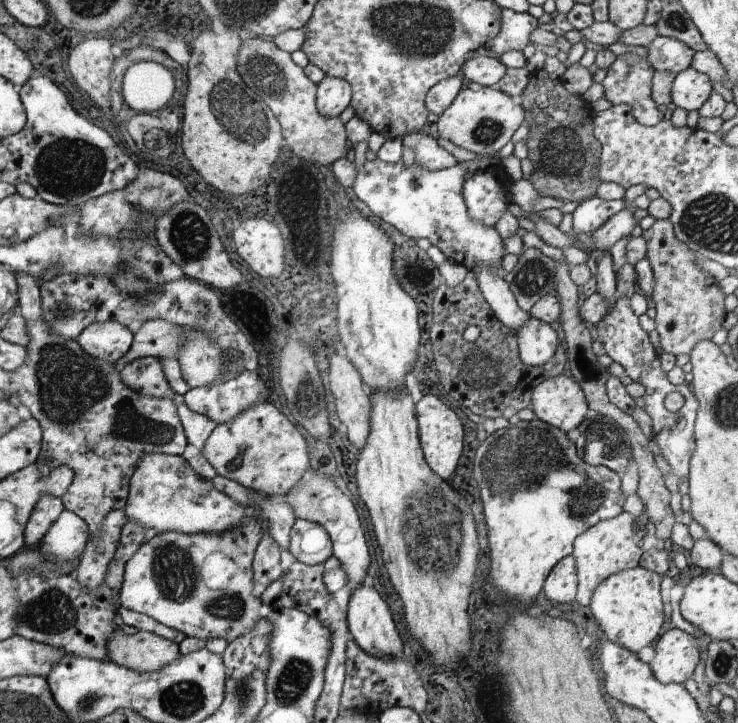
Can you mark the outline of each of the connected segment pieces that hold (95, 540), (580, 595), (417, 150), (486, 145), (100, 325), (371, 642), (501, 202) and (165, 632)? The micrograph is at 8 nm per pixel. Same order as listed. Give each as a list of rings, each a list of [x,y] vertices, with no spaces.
[[[124,509],[111,511],[106,514],[100,530],[93,537],[88,538],[80,568],[74,575],[79,580],[80,586],[90,590],[102,587],[108,566],[118,552],[117,545],[120,542],[121,531],[127,521],[128,517]]]
[[[623,512],[619,517],[600,521],[583,534],[576,538],[574,553],[572,554],[575,563],[578,564],[578,592],[575,599],[582,605],[591,604],[591,598],[594,596],[599,584],[607,581],[612,574],[632,570],[640,564],[642,548],[634,544],[634,532],[632,532],[632,515]]]
[[[421,131],[408,134],[402,140],[403,147],[411,148],[414,152],[415,163],[428,172],[442,170],[444,168],[458,165],[456,158],[440,148],[437,140]]]
[[[470,86],[462,88],[452,105],[442,112],[436,128],[438,136],[478,156],[500,152],[500,148],[512,138],[512,134],[524,122],[524,110],[512,100],[512,96],[496,87]]]
[[[117,321],[94,322],[78,336],[76,342],[90,357],[118,363],[131,350],[134,336],[128,326]]]
[[[358,586],[352,592],[347,611],[347,624],[350,637],[368,654],[372,656],[398,656],[402,652],[402,640],[394,626],[388,604],[380,598],[375,588]]]
[[[490,172],[472,174],[464,182],[462,195],[468,216],[476,222],[484,222],[486,226],[495,227],[506,212],[506,190]]]
[[[119,596],[114,598],[114,602],[116,602],[116,611],[123,617],[124,623],[129,630],[150,632],[159,635],[160,638],[168,639],[170,642],[176,642],[176,644],[180,644],[186,638],[178,630],[163,626],[151,616],[122,608],[122,606],[119,606]]]

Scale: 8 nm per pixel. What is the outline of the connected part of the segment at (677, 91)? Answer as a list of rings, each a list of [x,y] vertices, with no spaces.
[[[695,68],[680,71],[675,76],[671,88],[671,102],[686,111],[700,111],[704,102],[714,92],[710,81],[709,75],[697,71]]]

